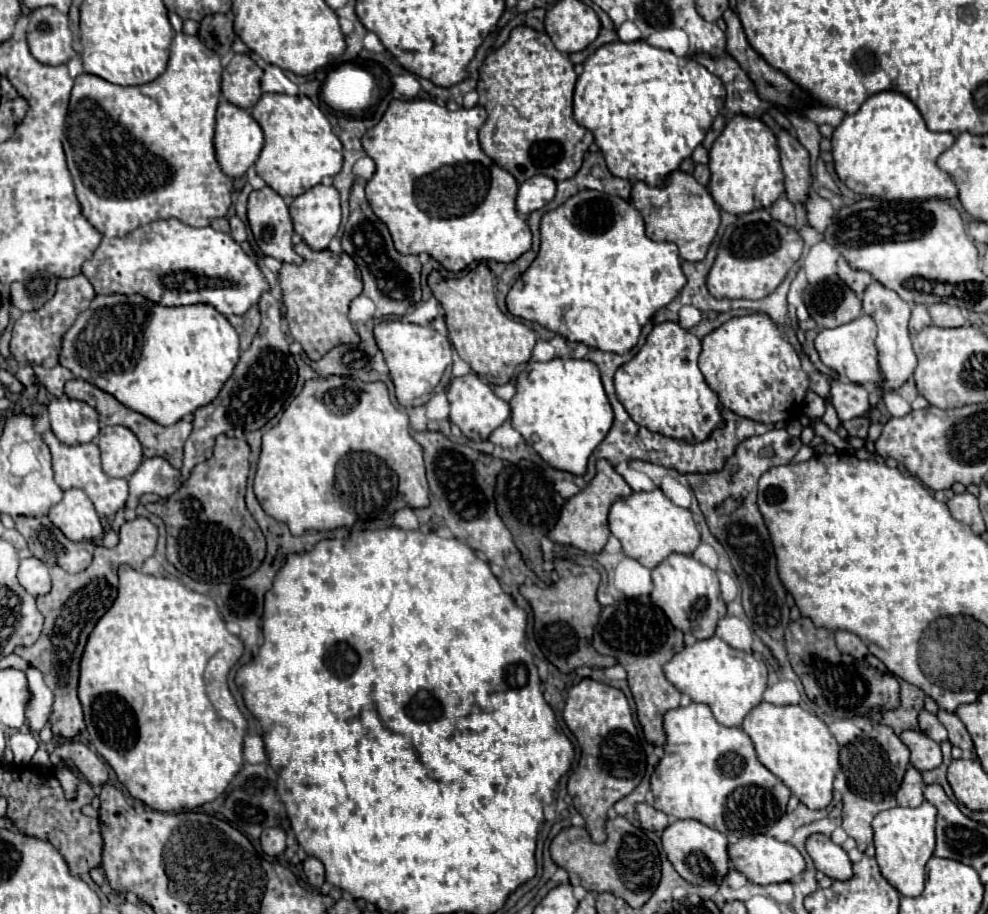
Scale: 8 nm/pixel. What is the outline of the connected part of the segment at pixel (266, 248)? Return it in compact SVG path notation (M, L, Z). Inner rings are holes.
M262 187L262 189L250 193L250 197L248 197L248 223L250 223L250 229L254 233L254 241L264 255L276 257L282 263L300 265L304 261L300 255L296 255L294 245L292 245L294 221L290 217L288 205L284 203L284 199L276 191L272 191L270 187Z

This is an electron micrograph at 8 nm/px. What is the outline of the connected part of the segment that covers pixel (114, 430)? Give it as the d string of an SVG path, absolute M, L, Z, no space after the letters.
M102 427L98 447L102 451L102 469L110 477L128 479L144 461L142 445L128 427Z

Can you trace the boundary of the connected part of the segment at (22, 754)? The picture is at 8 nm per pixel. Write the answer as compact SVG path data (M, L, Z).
M18 731L8 739L10 749L14 751L16 765L28 765L38 749L38 741L30 731Z

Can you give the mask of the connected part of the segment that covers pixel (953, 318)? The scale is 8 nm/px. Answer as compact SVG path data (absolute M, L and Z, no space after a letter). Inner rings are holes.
M938 303L938 305L930 305L928 311L932 315L932 323L938 327L962 327L962 325L966 325L966 319L958 307Z

